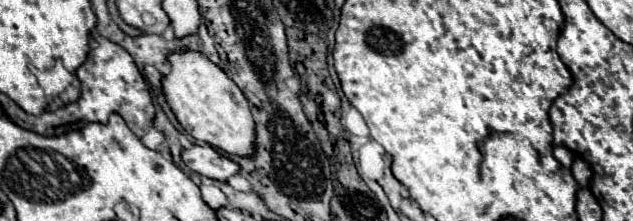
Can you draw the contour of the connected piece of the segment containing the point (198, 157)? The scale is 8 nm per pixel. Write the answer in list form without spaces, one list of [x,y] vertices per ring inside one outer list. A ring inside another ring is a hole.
[[[193,144],[191,148],[181,152],[181,160],[185,162],[185,166],[189,170],[193,170],[201,176],[207,176],[211,180],[221,180],[221,182],[225,182],[229,176],[233,176],[241,170],[239,164],[225,158],[209,144]]]

